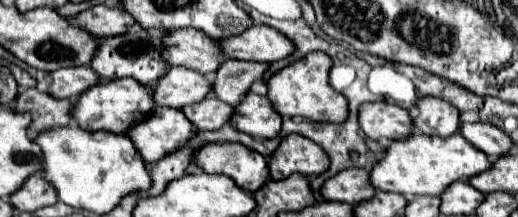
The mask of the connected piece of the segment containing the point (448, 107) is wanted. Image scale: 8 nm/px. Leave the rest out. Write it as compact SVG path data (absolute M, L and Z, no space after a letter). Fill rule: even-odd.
M419 96L419 114L413 118L415 132L425 132L433 136L451 136L459 130L459 110L439 96Z

